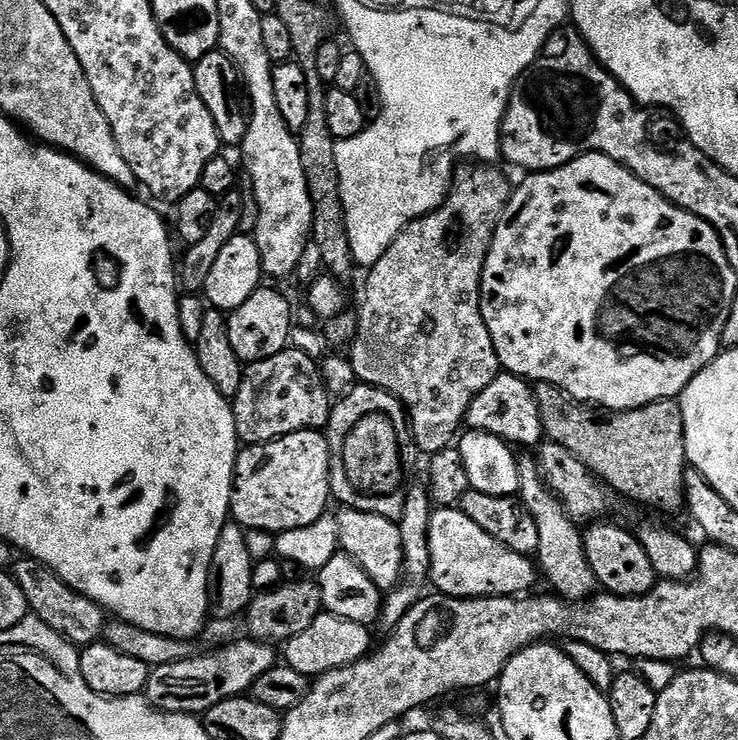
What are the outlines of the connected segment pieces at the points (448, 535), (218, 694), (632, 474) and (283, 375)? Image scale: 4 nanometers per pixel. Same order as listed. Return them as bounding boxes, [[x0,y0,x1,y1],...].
[[430,507,538,598],[146,640,278,714],[534,382,690,512],[231,346,333,445]]

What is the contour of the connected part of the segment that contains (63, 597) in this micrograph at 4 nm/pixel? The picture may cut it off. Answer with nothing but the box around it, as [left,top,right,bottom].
[10,558,106,646]

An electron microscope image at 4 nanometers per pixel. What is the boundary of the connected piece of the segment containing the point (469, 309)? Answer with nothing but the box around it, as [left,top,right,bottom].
[350,166,514,454]

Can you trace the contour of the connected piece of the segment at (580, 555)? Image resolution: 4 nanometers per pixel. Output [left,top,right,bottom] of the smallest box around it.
[518,454,598,598]

